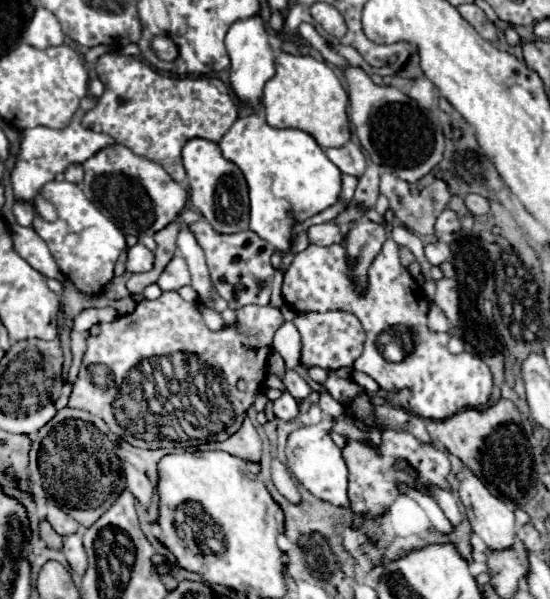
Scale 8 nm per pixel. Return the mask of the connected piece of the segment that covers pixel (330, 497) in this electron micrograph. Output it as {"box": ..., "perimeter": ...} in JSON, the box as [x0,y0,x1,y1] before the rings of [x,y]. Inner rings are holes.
{"box":[286,420,350,508],"perimeter":[[[322,420],[320,424],[314,426],[302,426],[298,430],[294,430],[288,436],[288,444],[286,444],[286,458],[288,458],[288,468],[290,472],[296,476],[296,480],[308,490],[312,492],[316,498],[326,500],[338,508],[350,508],[348,502],[348,468],[346,462],[340,454],[340,448],[332,442],[328,430],[332,428],[332,420]]]}

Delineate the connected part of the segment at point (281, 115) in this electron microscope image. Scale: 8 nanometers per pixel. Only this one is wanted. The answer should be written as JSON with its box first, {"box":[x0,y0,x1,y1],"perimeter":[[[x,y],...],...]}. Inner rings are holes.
{"box":[262,52,350,148],"perimeter":[[[280,52],[276,56],[276,74],[264,88],[262,96],[266,122],[272,128],[298,128],[308,132],[320,148],[340,148],[350,140],[350,122],[346,114],[348,94],[338,76],[310,56],[292,56]]]}

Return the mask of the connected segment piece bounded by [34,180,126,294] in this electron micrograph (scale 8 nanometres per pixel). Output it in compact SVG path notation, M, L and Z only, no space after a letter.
M52 180L42 188L42 196L50 200L58 210L56 222L44 222L40 216L34 218L34 230L48 244L56 258L62 274L84 294L98 294L114 278L114 264L120 252L126 248L124 234L110 222L96 206L86 200L84 192L72 182Z

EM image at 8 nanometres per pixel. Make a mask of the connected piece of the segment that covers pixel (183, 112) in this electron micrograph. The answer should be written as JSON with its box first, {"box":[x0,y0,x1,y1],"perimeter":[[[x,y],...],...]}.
{"box":[82,52,238,184],"perimeter":[[[116,52],[98,58],[96,74],[104,82],[106,92],[98,104],[86,112],[82,124],[90,130],[110,134],[118,144],[162,164],[162,168],[180,184],[186,180],[180,156],[184,144],[192,138],[220,142],[238,118],[238,106],[234,104],[230,88],[218,78],[164,76],[146,62]]]}

